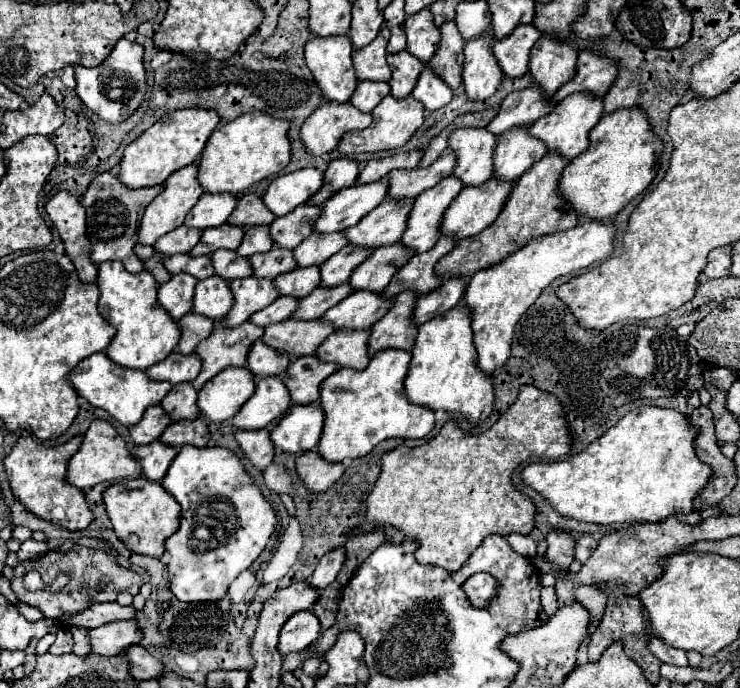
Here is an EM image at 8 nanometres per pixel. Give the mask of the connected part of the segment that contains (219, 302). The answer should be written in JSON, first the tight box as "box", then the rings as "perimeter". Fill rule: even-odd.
{"box":[193,276,233,320],"perimeter":[[[211,276],[205,280],[199,280],[195,286],[195,296],[193,296],[193,312],[201,314],[205,318],[217,320],[229,312],[233,306],[233,294],[229,290],[229,282]]]}

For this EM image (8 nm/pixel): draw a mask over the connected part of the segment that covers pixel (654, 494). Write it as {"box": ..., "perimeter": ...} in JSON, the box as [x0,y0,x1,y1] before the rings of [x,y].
{"box":[521,406,711,524],"perimeter":[[[641,406],[631,410],[629,414],[625,414],[617,426],[609,428],[601,438],[597,438],[597,442],[591,442],[583,452],[575,454],[569,460],[561,460],[561,462],[531,462],[523,472],[521,472],[521,480],[523,484],[527,484],[529,488],[537,490],[551,506],[557,514],[565,516],[565,518],[573,518],[573,520],[581,520],[581,522],[593,522],[593,524],[623,524],[623,522],[661,522],[671,514],[689,514],[693,510],[693,498],[705,488],[709,476],[711,476],[711,468],[705,466],[703,462],[699,462],[695,450],[693,450],[693,440],[695,440],[695,428],[689,424],[689,418],[683,416],[677,410],[669,410],[669,408],[657,408],[657,406]]]}

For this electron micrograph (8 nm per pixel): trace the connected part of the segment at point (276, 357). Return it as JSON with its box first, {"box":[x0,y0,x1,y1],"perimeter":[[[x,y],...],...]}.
{"box":[247,340,289,376],"perimeter":[[[257,340],[249,350],[247,368],[255,376],[279,376],[287,370],[287,366],[289,366],[289,354],[273,350],[261,340]]]}

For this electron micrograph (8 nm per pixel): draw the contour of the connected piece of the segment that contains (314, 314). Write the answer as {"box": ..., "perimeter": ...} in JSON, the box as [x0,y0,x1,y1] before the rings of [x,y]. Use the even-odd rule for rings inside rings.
{"box":[291,284,351,320],"perimeter":[[[341,284],[341,286],[335,286],[335,288],[317,288],[309,296],[299,300],[299,306],[297,306],[297,310],[291,318],[293,320],[317,320],[331,306],[335,306],[337,302],[341,302],[349,294],[351,294],[349,284]]]}

